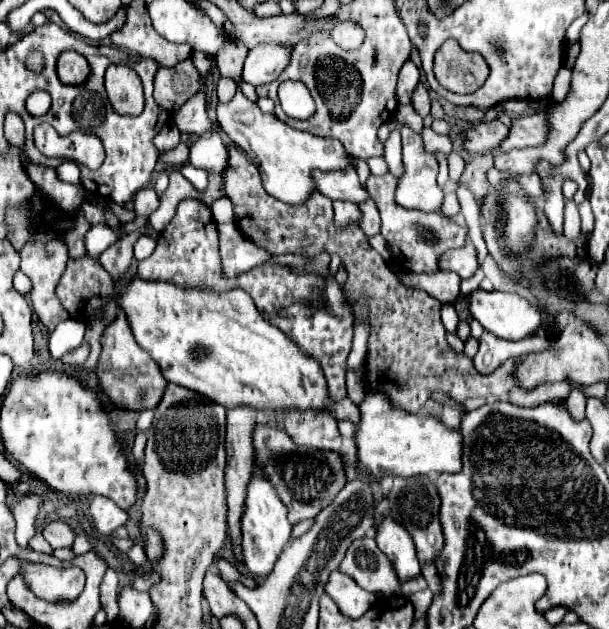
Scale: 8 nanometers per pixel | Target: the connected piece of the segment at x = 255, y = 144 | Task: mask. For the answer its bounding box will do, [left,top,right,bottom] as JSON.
[216,91,350,205]

